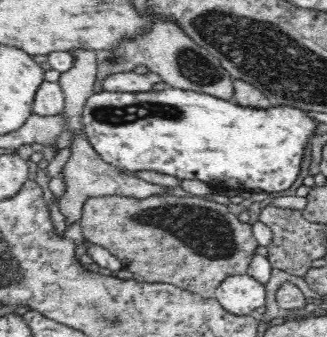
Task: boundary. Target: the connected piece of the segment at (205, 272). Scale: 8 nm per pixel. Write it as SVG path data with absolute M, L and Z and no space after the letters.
M164 194L163 196L152 196L146 199L136 199L126 196L118 195L104 195L104 197L88 197L82 205L82 215L80 215L79 224L83 232L83 237L94 245L99 245L106 248L114 257L120 260L122 269L128 269L134 274L134 279L140 282L148 283L169 283L179 287L182 290L198 294L204 299L214 298L216 287L230 275L242 275L247 273L248 263L252 259L254 249L258 247L259 243L254 238L251 225L249 223L242 223L238 216L232 214L228 210L228 206L212 202L200 197L180 197Z

